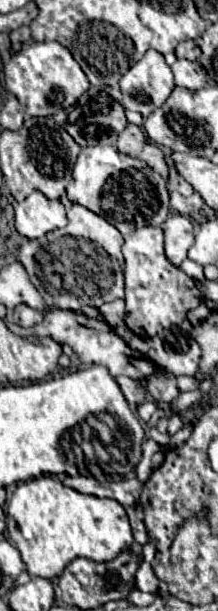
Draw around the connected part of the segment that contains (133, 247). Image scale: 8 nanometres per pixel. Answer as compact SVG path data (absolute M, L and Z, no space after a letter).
M140 227L136 229L122 247L126 259L126 325L138 337L152 337L160 327L168 329L180 325L186 313L202 303L202 295L192 277L188 277L180 267L172 265L164 255L164 235L160 227Z

